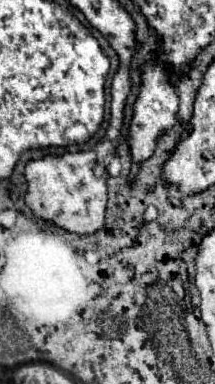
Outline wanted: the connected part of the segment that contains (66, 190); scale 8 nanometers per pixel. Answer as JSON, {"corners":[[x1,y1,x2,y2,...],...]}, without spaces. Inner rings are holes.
{"corners":[[66,152,64,156,46,156,26,164,28,192,24,196,28,208,42,220,48,220,74,234,94,234,104,228,108,201,108,175,94,176,96,152]]}

